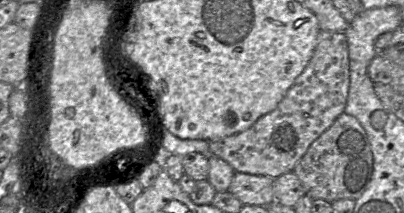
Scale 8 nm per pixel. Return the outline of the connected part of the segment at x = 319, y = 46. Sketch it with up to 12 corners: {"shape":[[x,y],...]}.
{"shape":[[321,31],[271,112],[209,141],[235,172],[277,178],[344,113],[344,32]]}

